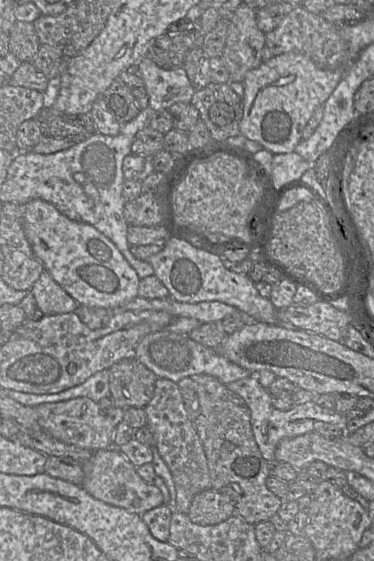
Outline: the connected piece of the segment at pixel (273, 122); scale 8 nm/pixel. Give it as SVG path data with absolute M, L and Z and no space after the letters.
M286 52L262 62L257 68L248 71L244 78L245 97L240 121L241 134L260 143L273 154L293 152L301 141L303 130L314 110L327 101L344 76L345 69L320 68L308 55L301 52Z

